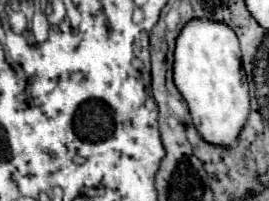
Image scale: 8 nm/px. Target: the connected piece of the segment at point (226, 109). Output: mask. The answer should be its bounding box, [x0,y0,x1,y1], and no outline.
[174,19,250,147]

